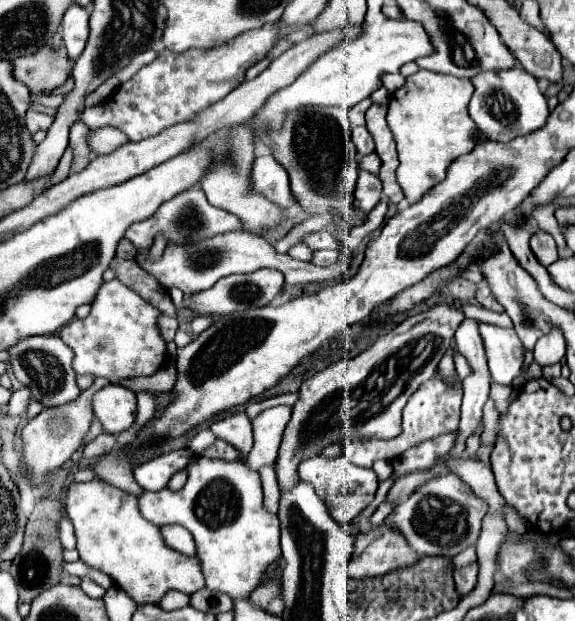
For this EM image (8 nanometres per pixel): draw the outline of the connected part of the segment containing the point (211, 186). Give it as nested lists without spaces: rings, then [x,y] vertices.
[[[236,125],[234,129],[224,129],[220,133],[214,133],[200,145],[208,145],[216,153],[216,165],[210,169],[208,175],[200,181],[208,201],[220,209],[226,209],[234,215],[238,215],[248,229],[260,231],[260,219],[278,219],[278,207],[264,199],[262,195],[256,195],[250,191],[250,169],[254,161],[254,139],[244,125]]]

